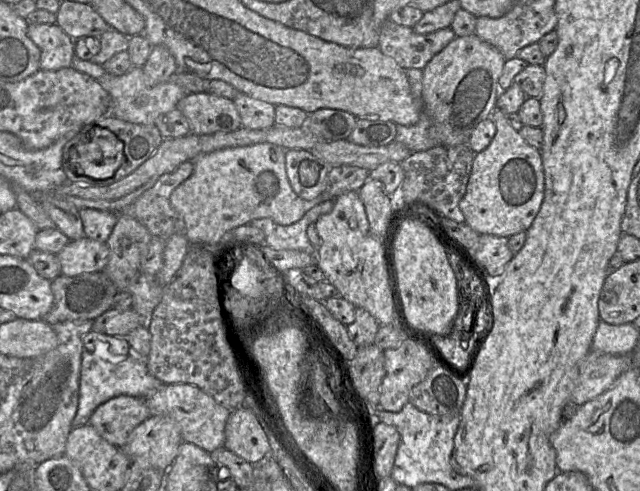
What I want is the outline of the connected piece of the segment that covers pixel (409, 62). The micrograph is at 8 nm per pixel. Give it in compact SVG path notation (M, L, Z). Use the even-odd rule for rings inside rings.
M387 19L380 28L378 47L383 54L393 58L403 69L423 70L432 57L455 37L451 27L418 34L411 27Z

